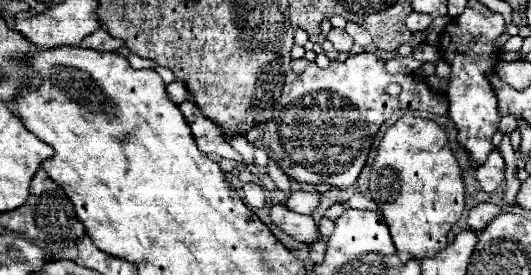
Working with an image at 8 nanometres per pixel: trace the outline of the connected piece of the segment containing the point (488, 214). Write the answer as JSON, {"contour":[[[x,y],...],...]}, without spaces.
{"contour":[[[482,202],[482,204],[478,204],[478,206],[474,206],[474,208],[470,210],[470,214],[468,214],[468,226],[470,226],[472,230],[482,230],[482,228],[486,228],[486,224],[488,224],[492,218],[496,218],[500,212],[502,212],[500,206],[492,204],[492,202]]]}

